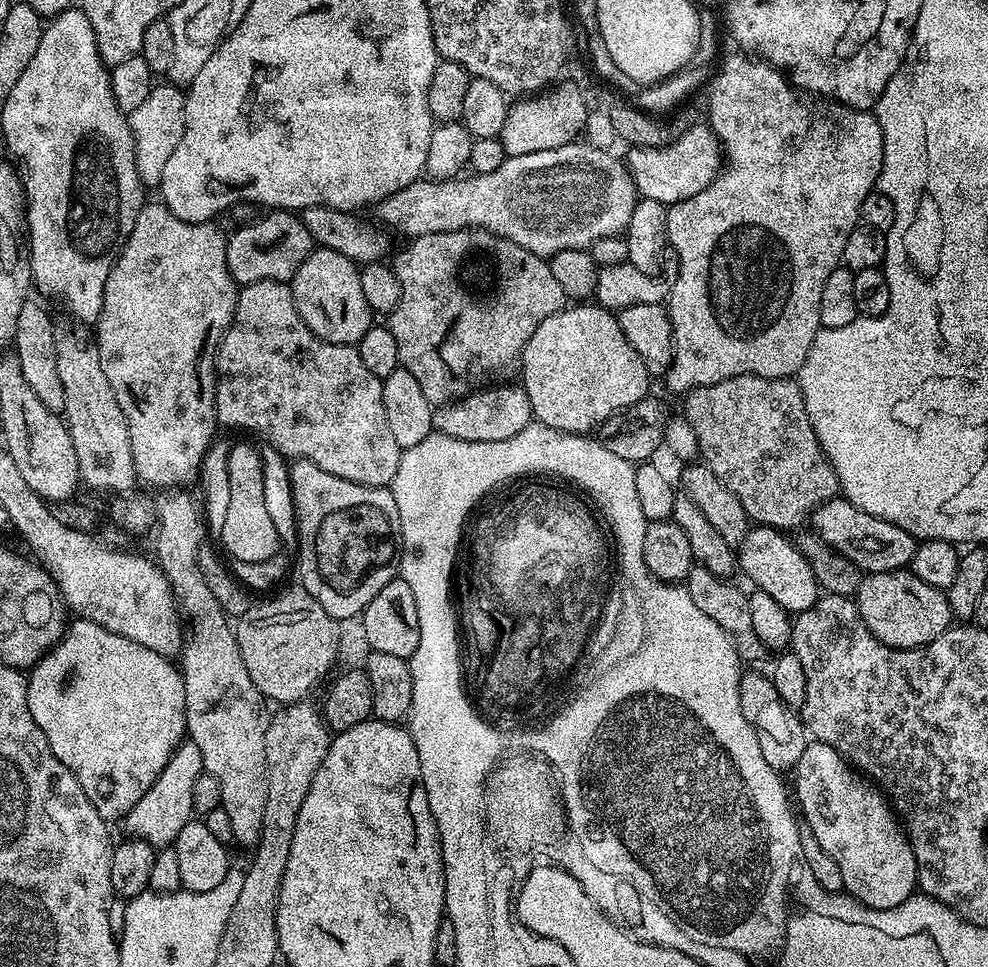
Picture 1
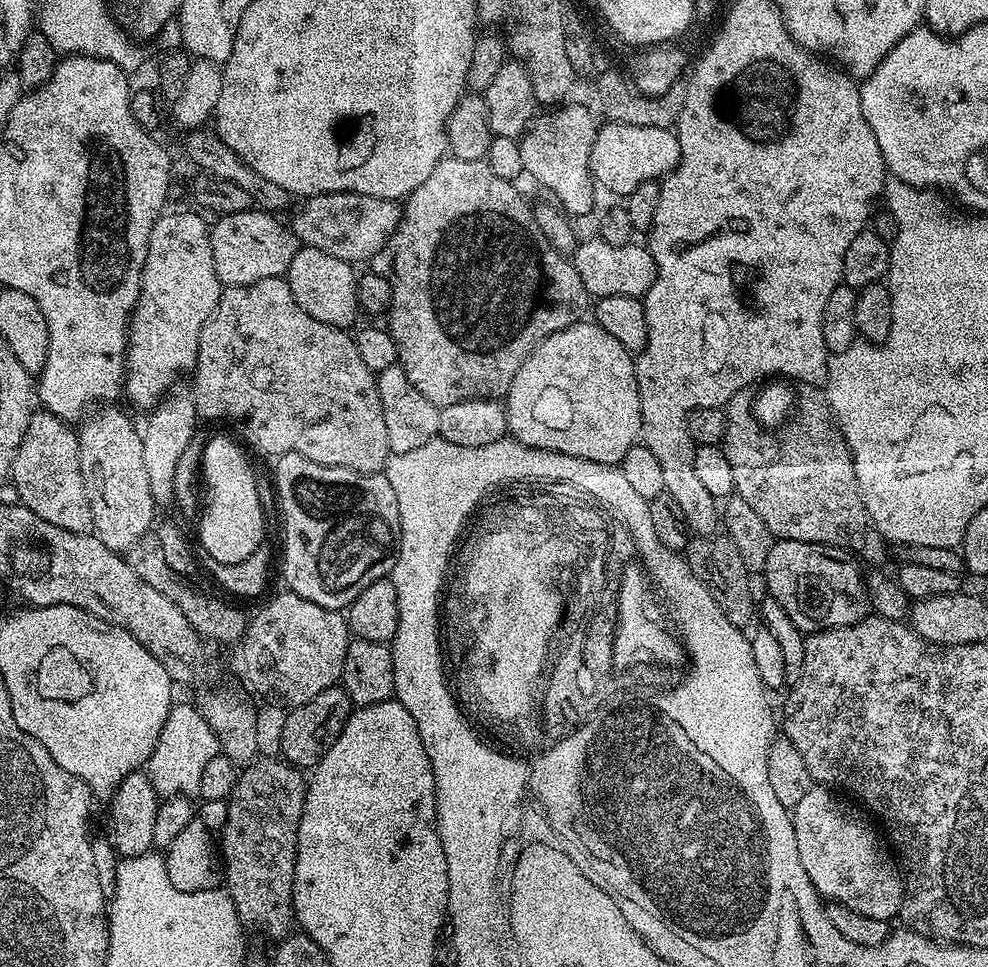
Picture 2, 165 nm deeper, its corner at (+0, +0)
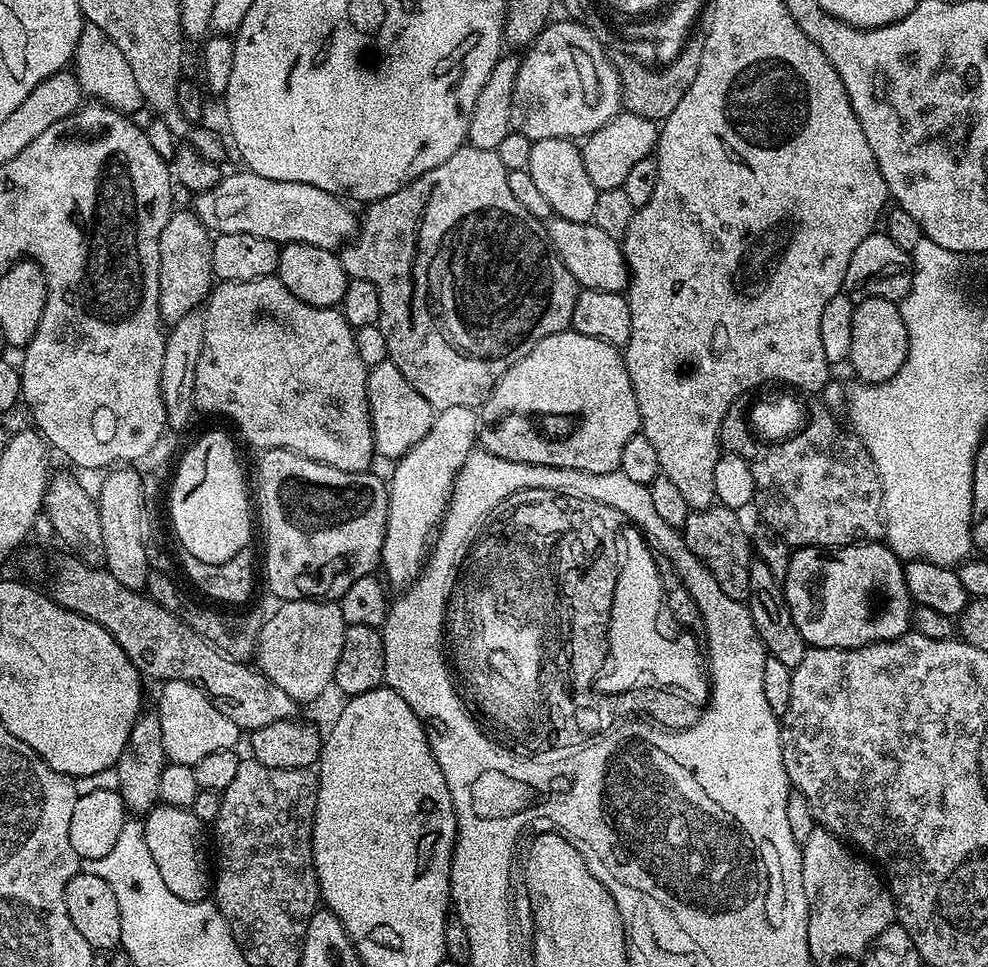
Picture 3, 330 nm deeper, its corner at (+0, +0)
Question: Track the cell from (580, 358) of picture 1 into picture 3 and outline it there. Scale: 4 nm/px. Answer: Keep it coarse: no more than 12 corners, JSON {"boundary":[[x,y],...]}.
{"boundary":[[565,330],[478,412],[485,452],[606,474],[641,431],[621,349]]}

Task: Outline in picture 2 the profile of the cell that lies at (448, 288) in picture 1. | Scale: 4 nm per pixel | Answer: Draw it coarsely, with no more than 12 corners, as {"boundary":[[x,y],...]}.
{"boundary":[[487,159],[407,196],[371,271],[439,409],[507,397],[588,291]]}

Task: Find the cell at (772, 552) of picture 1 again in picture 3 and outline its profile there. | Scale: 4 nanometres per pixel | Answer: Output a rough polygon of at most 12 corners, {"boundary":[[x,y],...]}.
{"boundary":[[884,542],[795,549],[782,587],[813,648],[909,631]]}

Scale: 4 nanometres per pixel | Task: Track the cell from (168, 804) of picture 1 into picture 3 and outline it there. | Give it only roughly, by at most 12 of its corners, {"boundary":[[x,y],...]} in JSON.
{"boundary":[[159,685],[173,764],[235,749],[242,730],[198,686]]}

